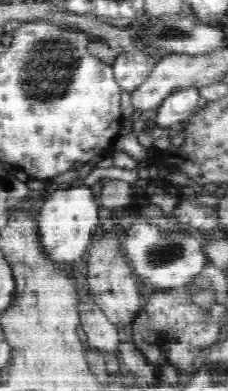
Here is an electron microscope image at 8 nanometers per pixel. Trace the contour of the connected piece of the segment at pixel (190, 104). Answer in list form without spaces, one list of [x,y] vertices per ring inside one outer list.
[[[195,88],[172,92],[161,102],[161,106],[156,108],[156,124],[164,128],[189,118],[199,110],[197,106],[199,98],[200,92]]]

